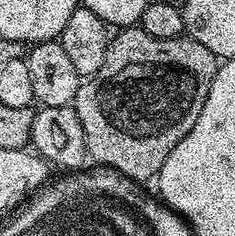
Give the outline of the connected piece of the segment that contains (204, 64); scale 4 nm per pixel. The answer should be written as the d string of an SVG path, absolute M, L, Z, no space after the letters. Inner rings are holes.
M141 26L123 27L110 41L100 70L83 79L72 105L84 126L87 157L133 180L153 181L180 138L196 126L219 67L219 57L189 35L152 38Z

